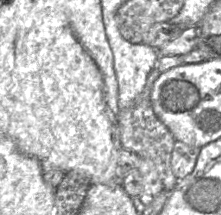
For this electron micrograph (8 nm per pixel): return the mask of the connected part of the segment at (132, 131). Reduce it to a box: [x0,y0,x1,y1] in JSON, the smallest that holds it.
[118,69,178,192]

